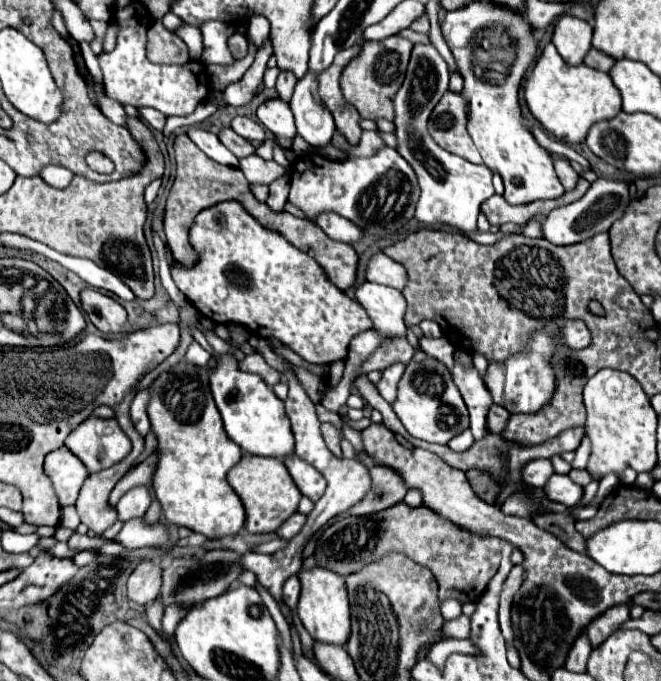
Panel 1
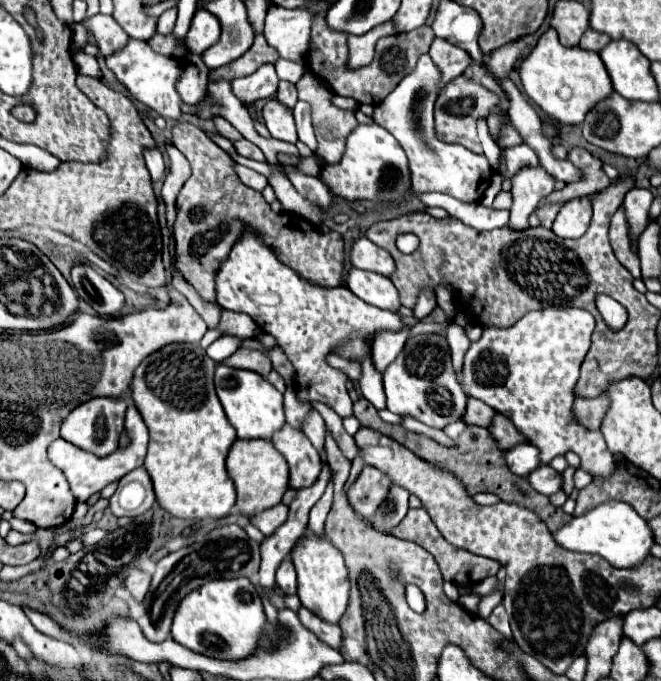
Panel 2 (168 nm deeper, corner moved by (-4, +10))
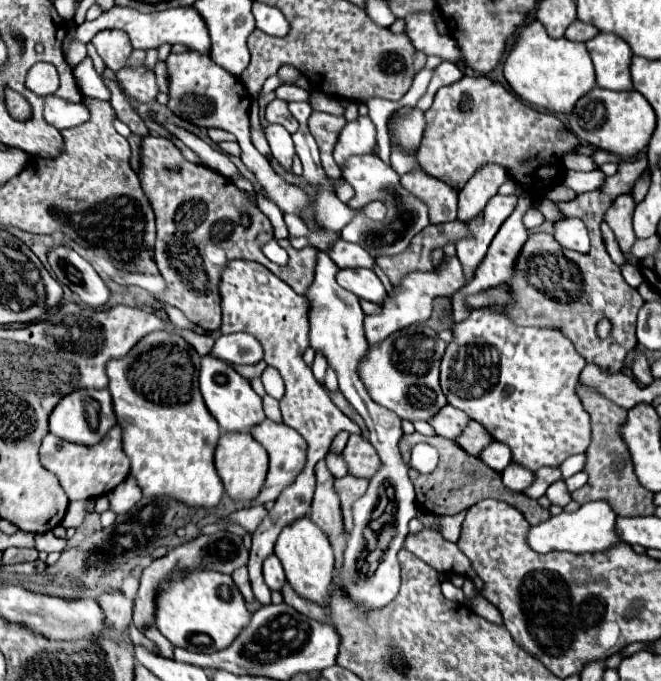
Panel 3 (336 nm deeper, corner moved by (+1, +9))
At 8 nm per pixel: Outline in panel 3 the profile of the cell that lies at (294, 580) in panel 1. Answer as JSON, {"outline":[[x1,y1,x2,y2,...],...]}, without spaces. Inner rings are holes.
{"outline":[[269,555,265,559,263,577,265,577,265,583,269,585,269,589,273,589,273,591,281,591,281,587,287,583,285,573,283,573,283,565,275,555]]}

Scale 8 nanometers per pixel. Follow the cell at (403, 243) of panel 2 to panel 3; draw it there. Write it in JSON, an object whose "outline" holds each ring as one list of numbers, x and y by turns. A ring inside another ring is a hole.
{"outline":[[363,155,363,157,351,157,351,161,347,161,347,169,343,169,343,179,347,183,353,185,355,189,355,197,347,203,353,209,361,209,363,205,367,205,369,201,385,201,387,205,387,219,383,223,375,223,365,219,363,215,357,215,343,231,341,231,341,239,351,241,361,245,363,249,367,249,373,257,377,255,397,255,403,253,407,249,407,245,411,243,411,239,429,223,427,217,427,207,415,199,411,193,407,193,401,183,399,183,399,175,385,165,377,155]]}

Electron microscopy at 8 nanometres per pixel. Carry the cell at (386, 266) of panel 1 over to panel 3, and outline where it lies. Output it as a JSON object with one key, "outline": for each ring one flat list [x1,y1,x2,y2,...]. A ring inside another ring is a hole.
{"outline":[[339,239,333,249,329,251,329,257,333,259,333,263,341,269,357,269,357,267,367,267,367,269,373,269,373,257,361,247,361,245,355,245,355,243,347,243,343,239]]}

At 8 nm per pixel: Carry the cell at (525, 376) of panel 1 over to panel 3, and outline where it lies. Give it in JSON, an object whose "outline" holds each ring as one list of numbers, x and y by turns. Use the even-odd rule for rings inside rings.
{"outline":[[475,309,467,321,451,325,451,329,455,333,455,339,447,345,447,351,445,351,443,361,441,361,441,389,443,389,447,401,453,407,465,411,471,419,485,425,493,433,495,441,501,441,501,443,509,445,511,451,513,451,513,461,527,467,527,469,537,471,537,469,541,469,545,465,559,467,567,457,577,455,577,453,585,453,585,449,589,447,589,441,591,441,591,419,589,419,589,413,583,409,581,399,579,399,579,395,575,391,577,381,579,381,579,373,583,371,585,361,575,351,575,345,559,329,555,329,555,327,547,327,547,329,543,329,543,327,519,327,519,325,511,323,507,317,495,313,493,309]]}

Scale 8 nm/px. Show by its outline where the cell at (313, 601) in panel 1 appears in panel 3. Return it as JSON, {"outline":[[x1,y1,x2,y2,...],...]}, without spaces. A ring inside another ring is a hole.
{"outline":[[303,517,281,531,275,543,275,555,283,563,287,583,295,589,295,593,323,607,325,599,331,593,331,575,333,575,333,549,325,533,309,517]]}

